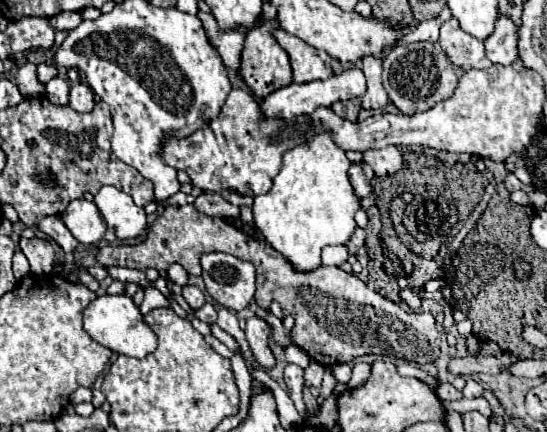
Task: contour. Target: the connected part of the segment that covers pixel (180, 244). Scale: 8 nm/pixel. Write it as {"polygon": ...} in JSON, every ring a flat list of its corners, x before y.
{"polygon":[[191,205,165,207,165,211,151,225,149,237,139,245,101,247,101,265,103,267,117,265,117,267,129,267,129,269,139,269,139,271,145,271,147,267,155,267,161,271,161,269,167,269,167,265,171,265,171,263,179,263,185,267,185,271,189,275,199,275,201,273,199,257,203,253,211,253,211,251,225,251,225,253,235,255,241,261,251,261,255,265,257,277,259,277,257,303,263,309,269,309,269,305,273,301,277,301,281,305,281,309,289,311,289,315,293,315,293,319,295,319,295,325,291,329,293,345,301,347,313,361,317,361,323,367,337,365,337,363,351,363,353,359,357,359,361,355,369,355,369,353,383,355,383,357,389,355,389,357,397,357,397,359,405,357,407,361,415,361,419,365,431,363,439,355,439,333,435,329,435,319,431,313,411,313,409,315,393,301,371,291,359,277,355,277,353,273,345,273,339,267,321,267,311,273,299,273,289,265,289,261,281,253,271,249,271,245,267,245,265,241,257,241,257,239,243,235,239,229,235,229,233,225,227,225,219,217,201,215]]}

